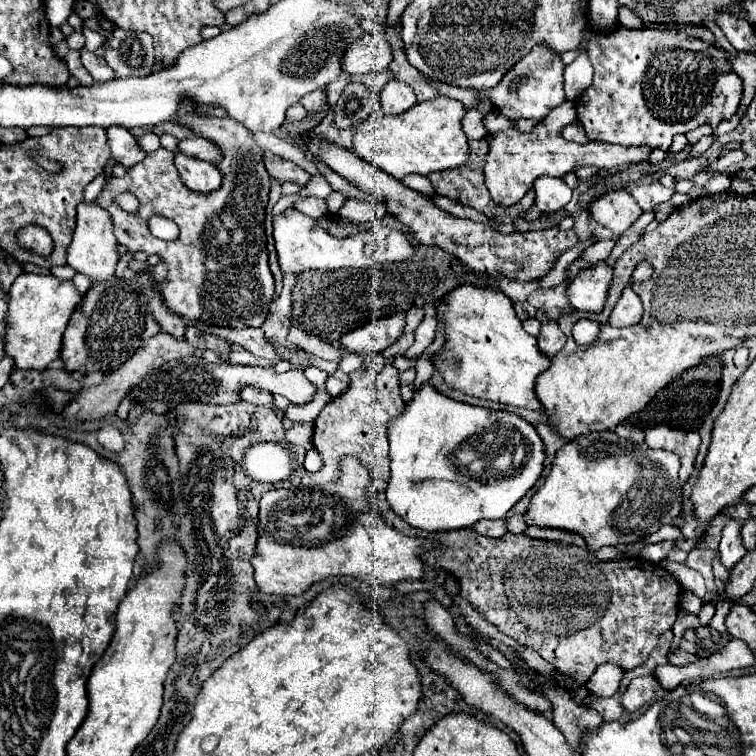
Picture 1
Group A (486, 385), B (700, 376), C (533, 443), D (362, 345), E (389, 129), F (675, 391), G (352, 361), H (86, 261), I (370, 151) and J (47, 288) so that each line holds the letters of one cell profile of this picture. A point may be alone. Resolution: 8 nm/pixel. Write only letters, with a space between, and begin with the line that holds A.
A
B F
C
D
E I
G
H
J

